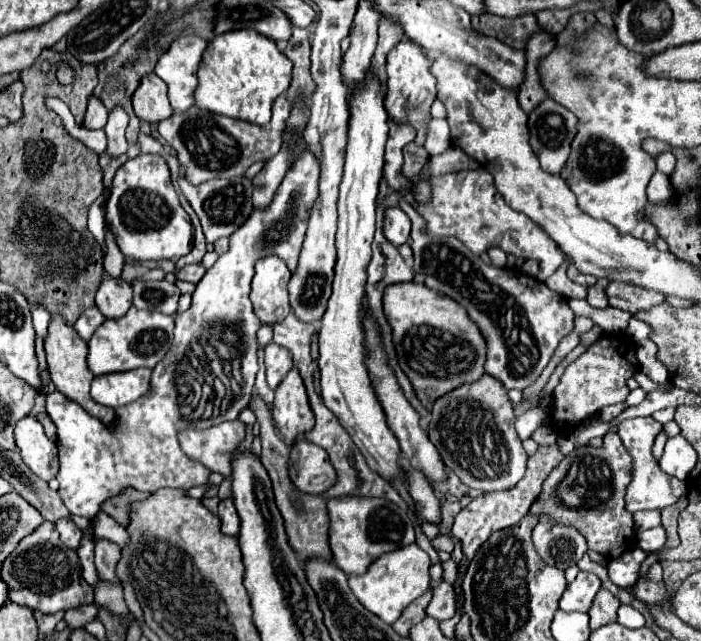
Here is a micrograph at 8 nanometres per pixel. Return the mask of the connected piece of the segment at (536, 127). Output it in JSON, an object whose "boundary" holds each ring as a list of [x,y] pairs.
{"boundary":[[[545,99],[529,115],[531,147],[543,171],[551,175],[561,173],[569,159],[571,143],[577,135],[577,123],[579,119],[553,99]]]}

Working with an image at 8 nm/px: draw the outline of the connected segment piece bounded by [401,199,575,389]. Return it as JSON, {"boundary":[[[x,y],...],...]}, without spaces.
{"boundary":[[[401,199],[401,209],[413,223],[411,249],[415,257],[415,273],[425,277],[425,285],[455,299],[479,327],[487,343],[485,373],[497,377],[507,389],[525,389],[535,383],[559,341],[573,331],[575,313],[567,297],[551,291],[545,283],[519,271],[495,271],[479,255],[471,253],[455,237],[425,237],[423,221],[417,211]]]}

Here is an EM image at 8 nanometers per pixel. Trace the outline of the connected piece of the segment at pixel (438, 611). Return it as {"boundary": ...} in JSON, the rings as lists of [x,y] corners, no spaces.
{"boundary":[[[441,581],[433,589],[433,599],[427,607],[427,615],[437,621],[445,621],[455,615],[455,591],[453,591],[451,583]]]}

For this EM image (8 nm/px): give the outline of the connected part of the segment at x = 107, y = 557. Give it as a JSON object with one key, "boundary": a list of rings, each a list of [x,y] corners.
{"boundary":[[[95,539],[95,565],[97,573],[105,581],[117,581],[113,575],[113,569],[121,557],[121,547],[107,541],[107,539]]]}

